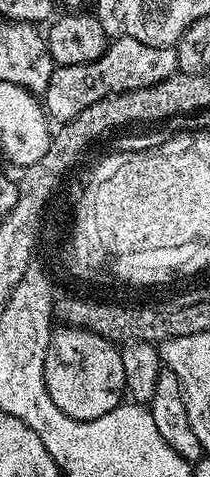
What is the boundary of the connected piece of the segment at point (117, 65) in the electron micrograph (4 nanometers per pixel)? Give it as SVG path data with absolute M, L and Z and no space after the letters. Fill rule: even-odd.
M127 37L114 38L106 51L88 65L61 65L53 71L49 87L41 95L41 104L55 123L71 121L89 103L114 93L124 93L137 87L149 87L169 79L178 70L178 51L175 47L150 46Z

